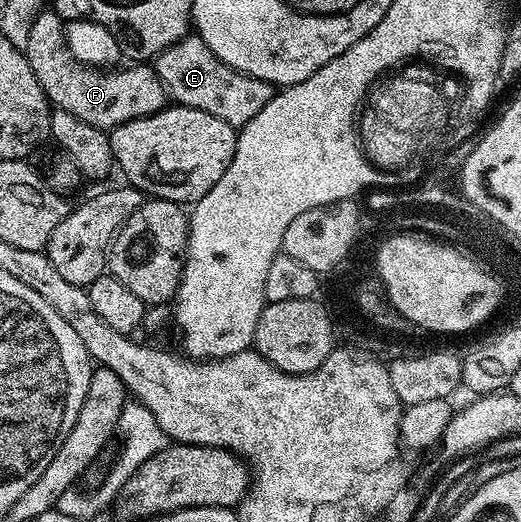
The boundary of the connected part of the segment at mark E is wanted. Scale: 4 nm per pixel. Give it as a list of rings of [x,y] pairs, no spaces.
[[[197,35],[182,37],[161,51],[154,58],[153,68],[172,102],[188,105],[197,111],[209,111],[209,115],[217,115],[217,119],[225,119],[225,123],[236,127],[249,123],[249,119],[253,119],[273,95],[272,85],[221,63]]]

